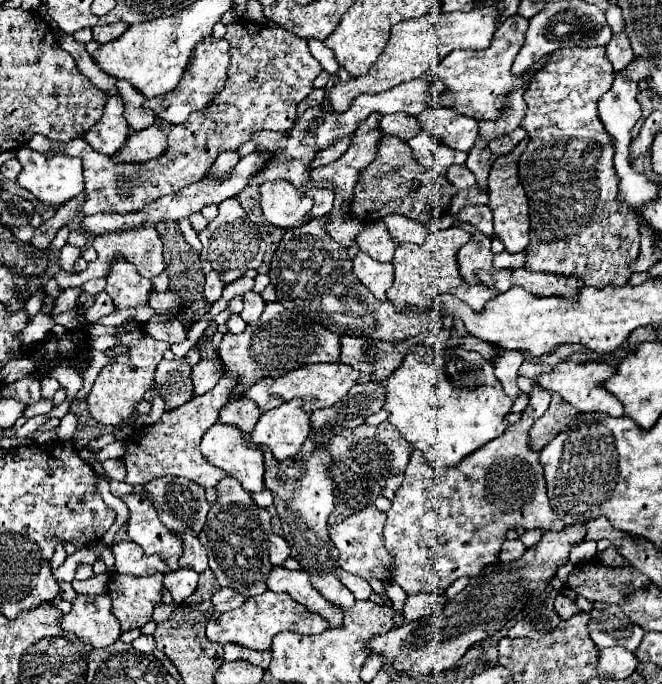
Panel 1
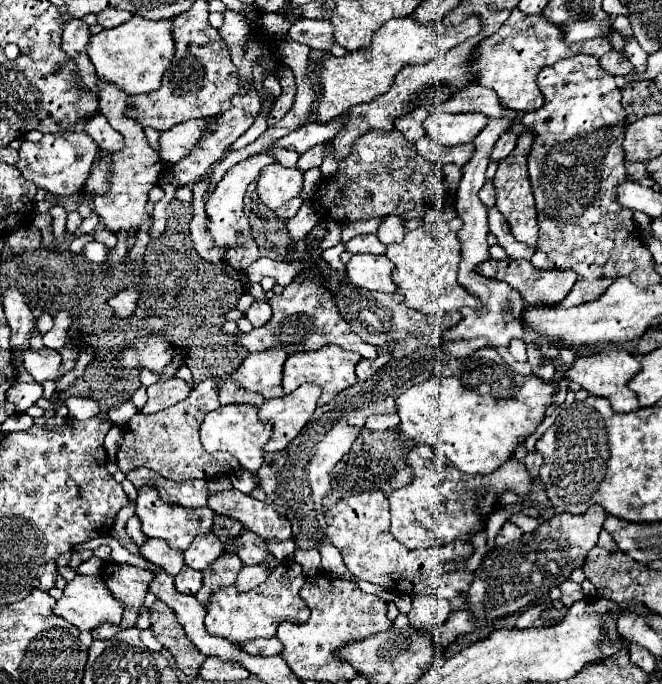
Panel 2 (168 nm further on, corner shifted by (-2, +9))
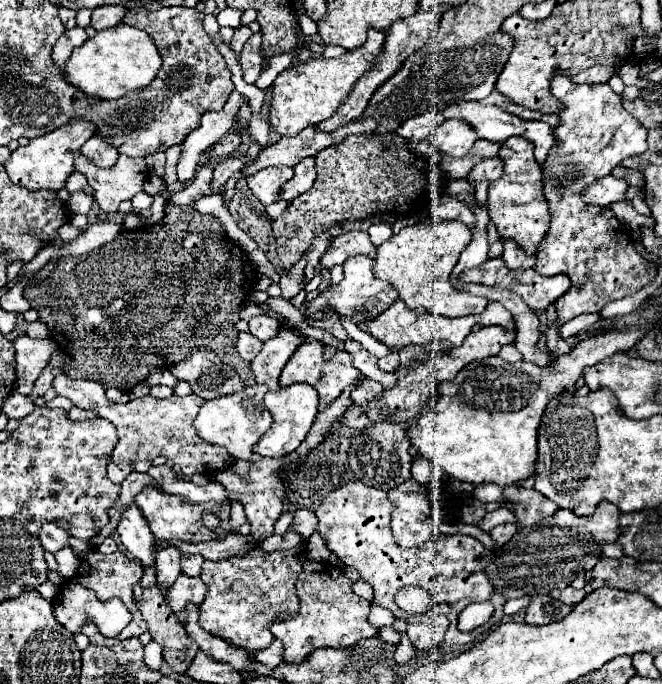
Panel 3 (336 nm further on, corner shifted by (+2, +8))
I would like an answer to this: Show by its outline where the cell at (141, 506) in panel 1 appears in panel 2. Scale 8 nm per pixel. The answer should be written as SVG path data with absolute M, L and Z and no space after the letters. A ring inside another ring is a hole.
M143 485L139 489L139 497L137 497L137 513L135 513L141 523L143 523L143 533L147 537L159 537L159 539L165 539L171 547L179 549L179 551L185 551L191 541L201 535L201 533L209 533L211 527L213 527L213 519L215 519L215 513L209 509L209 507L199 507L199 509L187 509L187 507L181 507L181 505L169 505L165 503L159 493L155 491L155 487L151 485Z

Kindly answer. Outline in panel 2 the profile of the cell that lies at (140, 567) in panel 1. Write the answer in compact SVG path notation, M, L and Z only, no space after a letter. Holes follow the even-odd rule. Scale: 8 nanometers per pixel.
M149 539L143 549L141 549L141 555L145 559L151 559L155 565L163 567L167 575L177 575L181 571L181 567L185 565L183 563L183 553L179 549L171 549L167 545L167 541L161 541L161 539Z

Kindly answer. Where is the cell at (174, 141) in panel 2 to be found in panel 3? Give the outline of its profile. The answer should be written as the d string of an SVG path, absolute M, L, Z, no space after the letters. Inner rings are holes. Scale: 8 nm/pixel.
M233 92L223 110L205 112L201 118L201 126L185 136L185 140L181 142L183 148L181 148L179 164L177 164L179 182L189 182L195 176L195 168L199 164L201 154L213 144L217 144L231 130L243 102L247 102L247 98Z

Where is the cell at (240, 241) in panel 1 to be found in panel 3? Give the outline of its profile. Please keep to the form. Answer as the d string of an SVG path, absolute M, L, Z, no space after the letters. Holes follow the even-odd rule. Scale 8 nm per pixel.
M307 126L297 136L283 136L279 142L271 144L267 150L263 150L255 158L253 164L249 164L241 170L241 176L247 178L267 166L281 166L281 164L295 166L303 158L315 156L319 150L327 148L329 144L331 144L331 134L325 134L325 132L315 130L313 126Z

